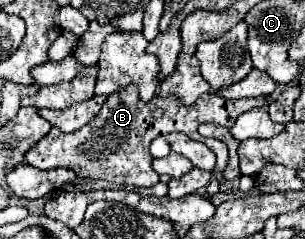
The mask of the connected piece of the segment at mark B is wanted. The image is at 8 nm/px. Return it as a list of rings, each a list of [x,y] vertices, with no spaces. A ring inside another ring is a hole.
[[[124,87],[124,91],[116,91],[116,95],[110,95],[100,113],[86,123],[80,131],[64,133],[56,127],[48,131],[46,137],[42,137],[26,155],[24,161],[36,169],[56,169],[66,167],[72,169],[78,177],[92,177],[92,179],[104,179],[116,185],[134,185],[134,187],[152,187],[158,183],[158,175],[152,169],[152,155],[150,155],[150,143],[158,135],[168,135],[172,131],[186,133],[194,141],[202,141],[208,145],[216,155],[216,167],[214,173],[224,171],[228,161],[228,151],[222,141],[204,139],[198,135],[200,123],[214,123],[222,127],[232,127],[244,111],[264,107],[270,99],[242,99],[242,101],[228,101],[214,93],[204,93],[196,103],[190,107],[180,103],[180,99],[172,97],[160,97],[154,95],[148,103],[144,103],[136,95],[136,87]]]

